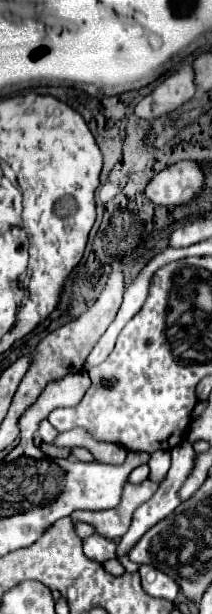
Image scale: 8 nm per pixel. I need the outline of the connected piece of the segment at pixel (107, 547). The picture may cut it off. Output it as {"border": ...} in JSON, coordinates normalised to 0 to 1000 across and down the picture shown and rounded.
{"border":[[[429,871],[410,878],[392,878],[392,897],[420,910],[458,914],[458,917],[495,917],[505,910],[533,910],[542,907],[542,897],[552,897],[552,888],[542,881],[486,875],[486,871]]]}

